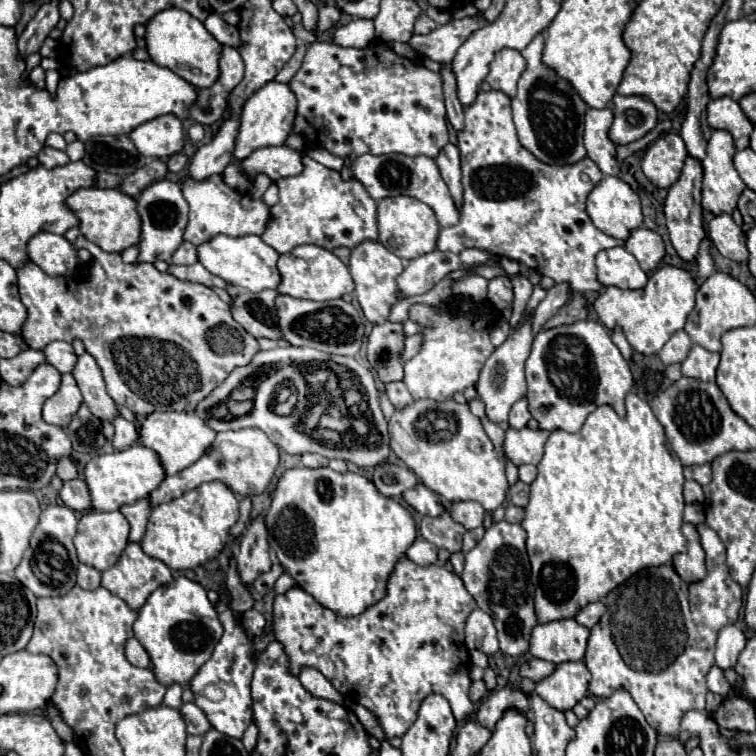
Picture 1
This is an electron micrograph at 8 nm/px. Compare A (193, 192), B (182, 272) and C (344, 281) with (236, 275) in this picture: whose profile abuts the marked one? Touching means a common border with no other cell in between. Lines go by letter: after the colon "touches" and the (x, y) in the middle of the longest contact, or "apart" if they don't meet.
A: touches (227, 235)
B: touches (212, 273)
C: touches (278, 271)

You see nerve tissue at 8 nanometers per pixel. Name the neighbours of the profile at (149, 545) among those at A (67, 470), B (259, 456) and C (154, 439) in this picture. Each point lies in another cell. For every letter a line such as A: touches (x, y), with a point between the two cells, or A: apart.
A: apart
B: touches (197, 487)
C: apart

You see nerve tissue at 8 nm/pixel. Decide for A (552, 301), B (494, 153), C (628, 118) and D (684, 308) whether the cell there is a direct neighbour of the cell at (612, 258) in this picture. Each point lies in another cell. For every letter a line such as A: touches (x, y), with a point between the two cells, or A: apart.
A: apart
B: touches (596, 266)
C: apart
D: touches (628, 288)

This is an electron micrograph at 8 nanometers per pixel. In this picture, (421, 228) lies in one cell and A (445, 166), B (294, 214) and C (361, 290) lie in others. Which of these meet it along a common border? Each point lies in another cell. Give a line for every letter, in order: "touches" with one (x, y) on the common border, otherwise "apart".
A: apart
B: touches (377, 220)
C: touches (390, 251)

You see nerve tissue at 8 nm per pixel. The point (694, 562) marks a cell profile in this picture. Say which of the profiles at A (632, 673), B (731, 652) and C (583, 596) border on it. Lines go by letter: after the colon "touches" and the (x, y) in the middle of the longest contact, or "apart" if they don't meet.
A: touches (705, 561)
B: apart
C: touches (685, 545)

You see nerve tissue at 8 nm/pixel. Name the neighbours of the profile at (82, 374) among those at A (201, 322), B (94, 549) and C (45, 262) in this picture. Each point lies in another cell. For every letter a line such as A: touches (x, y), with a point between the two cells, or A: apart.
A: touches (102, 377)
B: apart
C: apart

